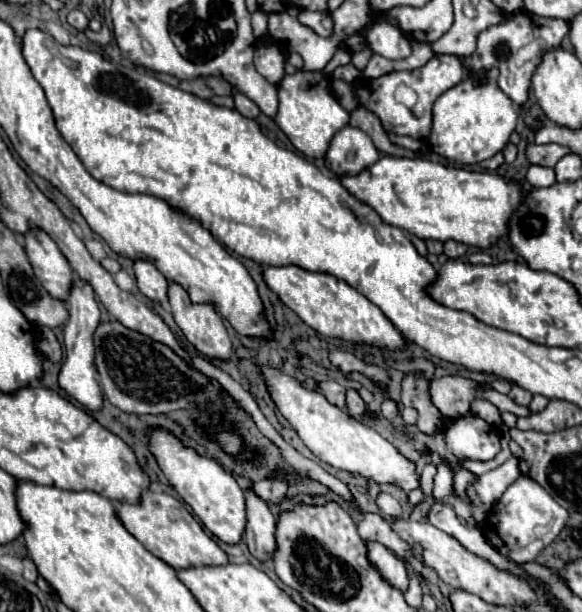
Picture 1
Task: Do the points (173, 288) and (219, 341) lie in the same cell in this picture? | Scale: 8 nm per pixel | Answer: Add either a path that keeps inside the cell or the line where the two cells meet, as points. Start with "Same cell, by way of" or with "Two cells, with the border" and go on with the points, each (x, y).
Same cell, by way of (193, 327)

